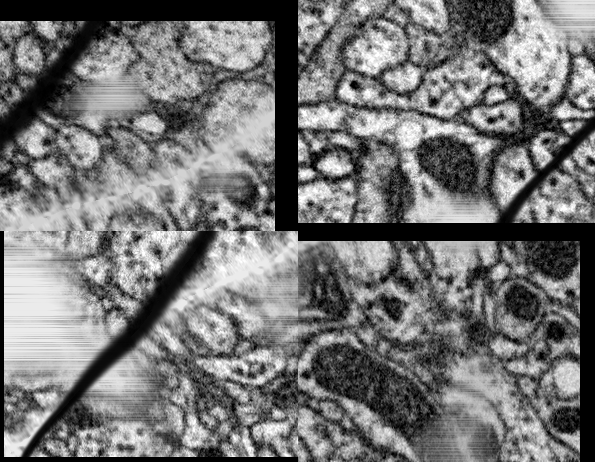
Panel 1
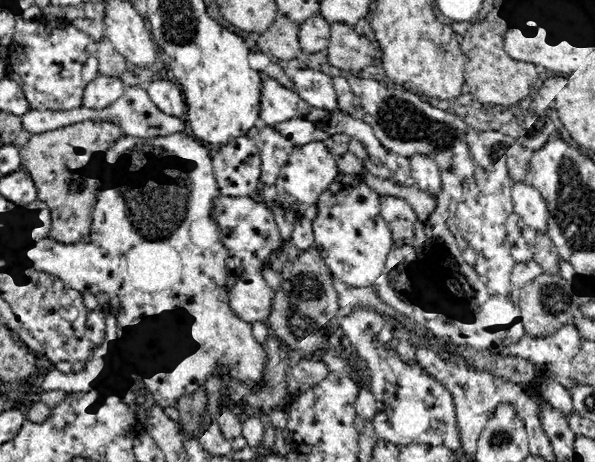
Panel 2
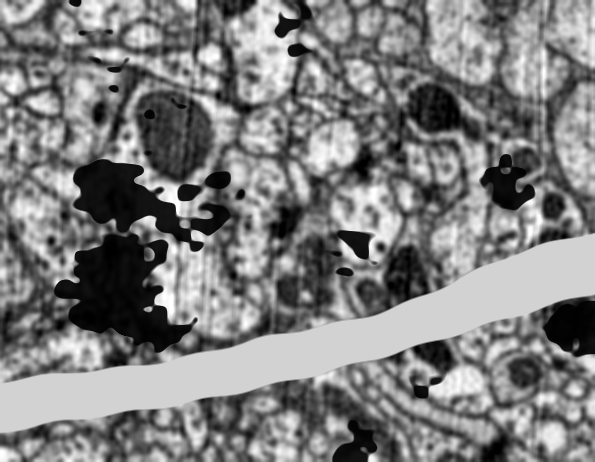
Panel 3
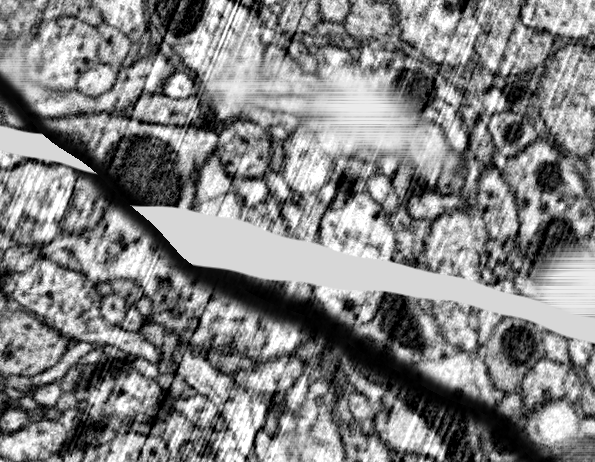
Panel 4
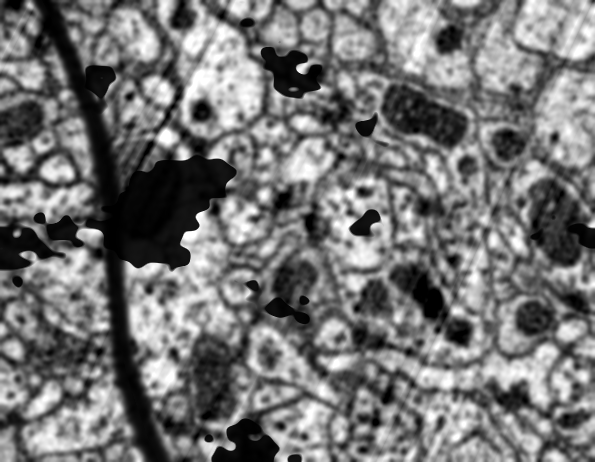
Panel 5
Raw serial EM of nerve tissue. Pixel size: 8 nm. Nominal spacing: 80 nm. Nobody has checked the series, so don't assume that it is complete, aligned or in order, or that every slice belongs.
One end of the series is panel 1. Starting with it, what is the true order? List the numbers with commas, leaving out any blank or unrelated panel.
1, 4, 3, 2, 5

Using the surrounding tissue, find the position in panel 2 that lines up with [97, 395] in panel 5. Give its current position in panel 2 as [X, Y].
[54, 419]

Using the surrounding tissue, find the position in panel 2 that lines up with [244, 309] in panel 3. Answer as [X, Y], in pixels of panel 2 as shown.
[255, 357]

